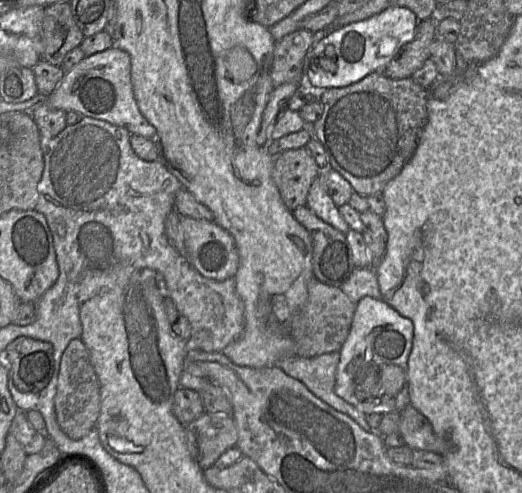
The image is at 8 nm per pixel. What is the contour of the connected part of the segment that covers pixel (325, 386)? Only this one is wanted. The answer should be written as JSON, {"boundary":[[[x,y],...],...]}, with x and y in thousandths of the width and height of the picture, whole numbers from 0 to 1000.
{"boundary":[[[651,710],[621,716],[602,726],[577,726],[565,720],[542,720],[540,724],[544,724],[540,742],[552,763],[577,773],[605,805],[672,846],[699,874],[711,874],[701,840],[642,797]]]}

